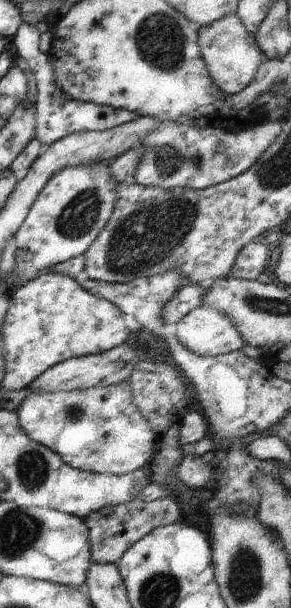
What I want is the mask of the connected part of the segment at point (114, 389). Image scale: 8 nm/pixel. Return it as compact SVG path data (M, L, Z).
M128 380L84 390L32 391L18 405L17 414L22 430L30 439L60 455L73 469L92 474L126 475L145 467L158 439L148 421L138 413Z

